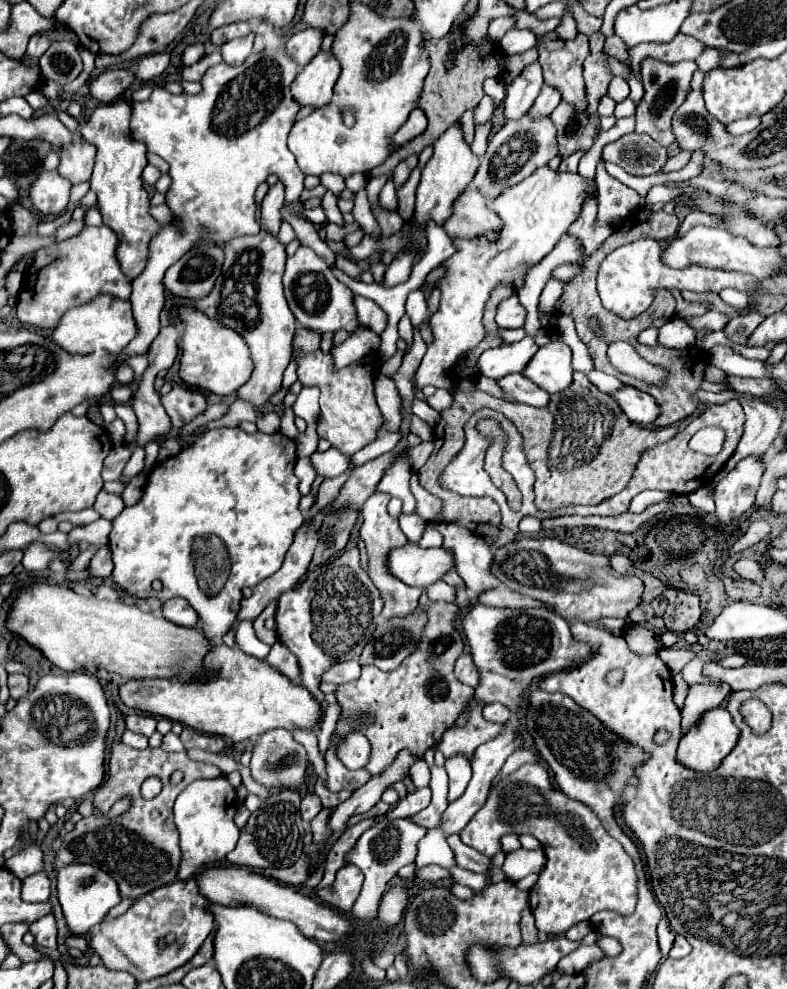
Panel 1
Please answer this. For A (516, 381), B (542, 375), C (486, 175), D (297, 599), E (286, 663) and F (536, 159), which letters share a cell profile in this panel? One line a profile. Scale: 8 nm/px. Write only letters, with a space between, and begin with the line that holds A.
A
B
C F
D
E

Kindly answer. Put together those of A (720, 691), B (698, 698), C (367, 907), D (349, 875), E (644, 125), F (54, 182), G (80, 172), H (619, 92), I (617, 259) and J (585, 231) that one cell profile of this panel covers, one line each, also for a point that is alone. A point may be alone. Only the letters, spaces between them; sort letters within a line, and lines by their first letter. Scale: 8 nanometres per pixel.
A B
C
D
E
F
G
H
I
J

